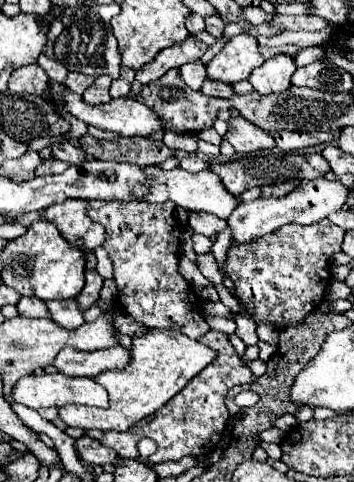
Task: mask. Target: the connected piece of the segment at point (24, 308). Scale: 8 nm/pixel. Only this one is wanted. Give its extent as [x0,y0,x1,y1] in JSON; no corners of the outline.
[16,296,50,318]

